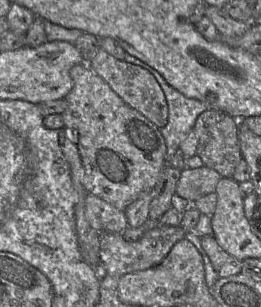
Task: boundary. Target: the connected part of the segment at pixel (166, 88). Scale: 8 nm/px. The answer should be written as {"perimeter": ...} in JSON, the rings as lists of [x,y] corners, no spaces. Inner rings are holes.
{"perimeter":[[[126,53],[124,61],[149,71],[156,78],[164,92],[168,105],[168,122],[160,131],[166,142],[165,161],[168,165],[181,142],[193,129],[197,117],[210,107],[203,101],[185,97],[170,86],[159,72],[138,58]]]}

